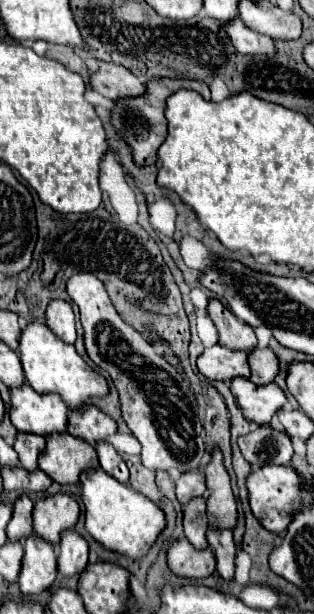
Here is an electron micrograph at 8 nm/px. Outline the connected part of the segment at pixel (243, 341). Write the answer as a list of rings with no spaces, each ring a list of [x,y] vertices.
[[[210,298],[208,316],[218,330],[218,342],[222,346],[244,352],[250,352],[256,346],[254,328],[244,324],[240,318],[236,318],[232,310],[226,308],[218,298]]]

